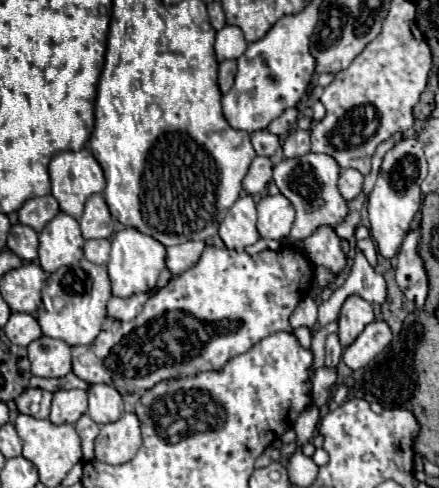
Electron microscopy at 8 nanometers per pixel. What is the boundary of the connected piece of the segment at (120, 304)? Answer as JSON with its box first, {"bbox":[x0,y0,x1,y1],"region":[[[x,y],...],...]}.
{"bbox":[108,292,150,320],"region":[[[150,292],[136,294],[130,298],[112,296],[108,300],[108,316],[116,318],[116,320],[132,320],[134,316],[138,316],[138,312],[142,312],[142,306],[148,298],[150,298]]]}

